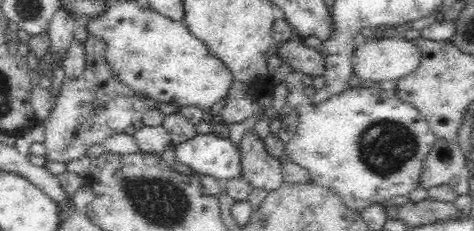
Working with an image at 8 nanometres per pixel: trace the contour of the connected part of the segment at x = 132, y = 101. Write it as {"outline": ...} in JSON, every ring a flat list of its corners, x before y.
{"outline":[[89,35,85,41,86,66,80,78,63,80,54,110,45,120,45,158,49,162,72,162,85,155,94,144,102,144,113,134,123,133,151,108,156,101,142,99,114,78,104,56,104,41]]}

